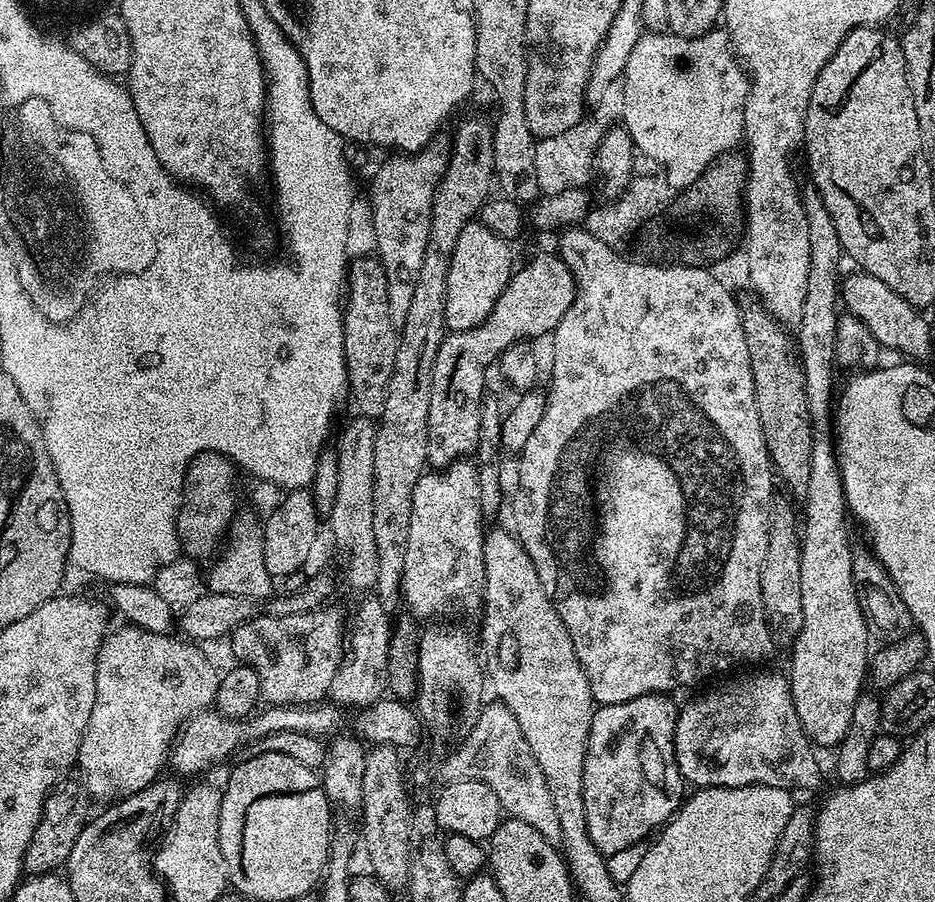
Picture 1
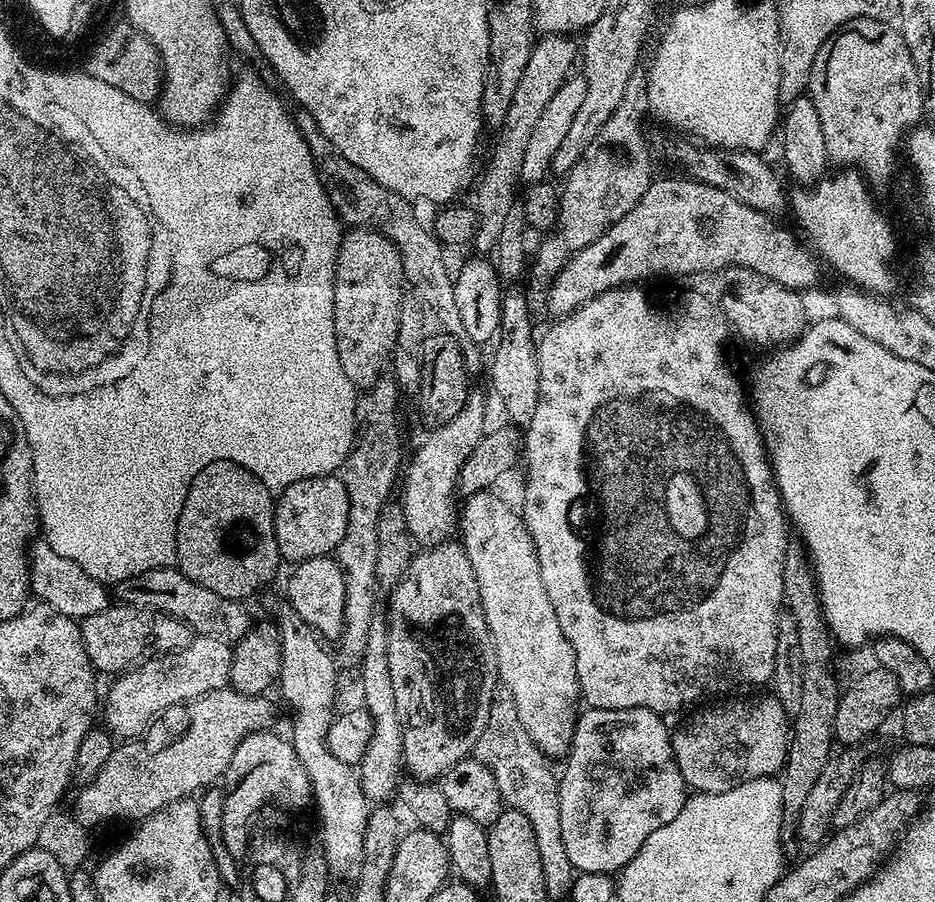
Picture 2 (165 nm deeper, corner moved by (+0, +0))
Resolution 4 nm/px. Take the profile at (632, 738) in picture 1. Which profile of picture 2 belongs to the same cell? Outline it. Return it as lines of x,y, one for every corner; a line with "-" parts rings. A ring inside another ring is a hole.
588,708
579,713
572,747
563,761
564,773
561,771
558,776
562,846
566,846
566,858
570,858
577,873
619,873
642,850
642,842
654,830
678,818
678,810
682,810
686,799
686,785
674,758
670,728
660,720
661,713
648,708

